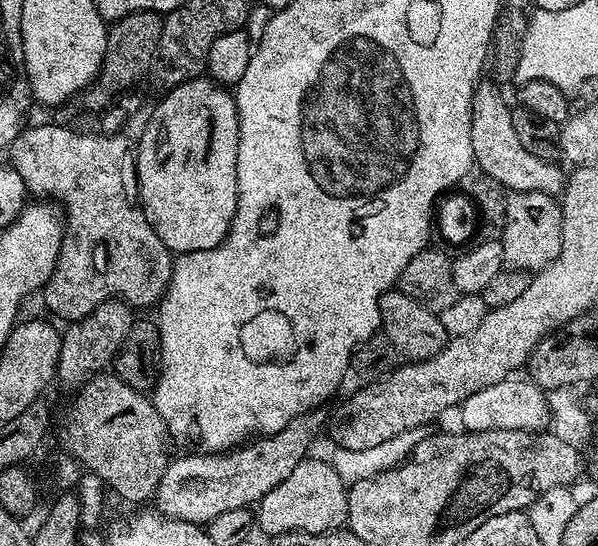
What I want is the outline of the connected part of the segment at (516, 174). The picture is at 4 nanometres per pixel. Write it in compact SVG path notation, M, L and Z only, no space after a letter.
M482 82L473 91L471 114L471 150L473 162L486 176L499 182L509 192L548 192L557 194L565 187L566 173L561 173L560 163L535 158L519 142L515 126L511 126L511 104L501 97L502 89L493 82Z

